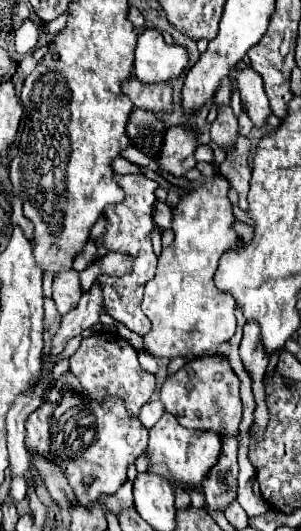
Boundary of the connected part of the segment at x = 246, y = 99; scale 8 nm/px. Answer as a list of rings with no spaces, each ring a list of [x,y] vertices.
[[[232,66],[228,78],[236,82],[242,94],[242,106],[248,112],[254,126],[266,126],[266,118],[272,114],[272,110],[268,104],[268,96],[262,88],[262,78],[258,78],[258,74],[254,74],[254,70],[250,68],[238,70],[236,66]]]

